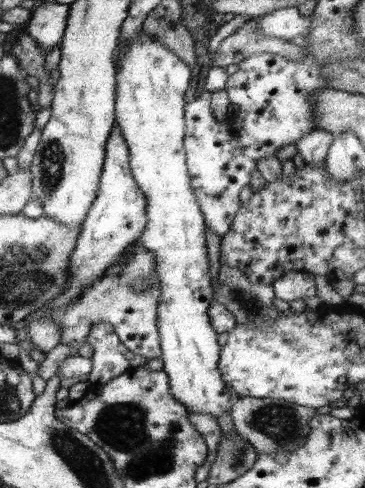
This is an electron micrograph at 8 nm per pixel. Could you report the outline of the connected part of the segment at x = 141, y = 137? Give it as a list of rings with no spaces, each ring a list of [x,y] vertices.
[[[144,29],[142,31],[138,31],[138,35],[128,43],[128,47],[126,49],[120,49],[120,51],[115,52],[115,61],[116,61],[116,99],[115,99],[115,118],[116,124],[120,127],[120,131],[122,131],[123,139],[127,144],[130,153],[130,169],[132,171],[132,175],[138,183],[138,187],[140,187],[140,191],[144,193],[146,197],[146,219],[147,224],[146,228],[144,228],[144,232],[140,234],[140,246],[145,247],[150,253],[152,253],[154,257],[154,267],[156,267],[156,277],[158,278],[158,283],[160,287],[160,301],[158,302],[158,311],[157,311],[157,325],[158,331],[160,335],[160,344],[161,344],[161,357],[164,367],[164,373],[167,374],[170,383],[170,392],[172,392],[172,396],[177,399],[179,403],[182,403],[186,410],[189,413],[202,413],[203,415],[212,415],[214,419],[218,419],[218,417],[226,410],[230,410],[234,400],[235,400],[235,392],[230,391],[228,387],[224,384],[224,381],[221,379],[219,370],[218,370],[218,362],[221,351],[221,346],[217,343],[217,335],[218,332],[212,327],[210,323],[210,318],[208,315],[208,308],[210,307],[213,300],[213,289],[211,285],[211,274],[208,269],[210,269],[210,261],[208,260],[208,249],[206,248],[206,225],[204,225],[204,214],[202,214],[202,210],[200,209],[200,204],[196,199],[196,194],[194,194],[194,188],[191,186],[191,177],[188,171],[187,163],[186,163],[186,153],[184,151],[184,139],[185,139],[185,105],[186,105],[186,97],[184,93],[186,93],[186,89],[188,89],[188,83],[190,83],[190,79],[192,79],[190,72],[192,68],[186,63],[186,61],[182,61],[178,55],[172,53],[170,49],[166,49],[160,41],[156,41],[156,39],[152,39]]]

